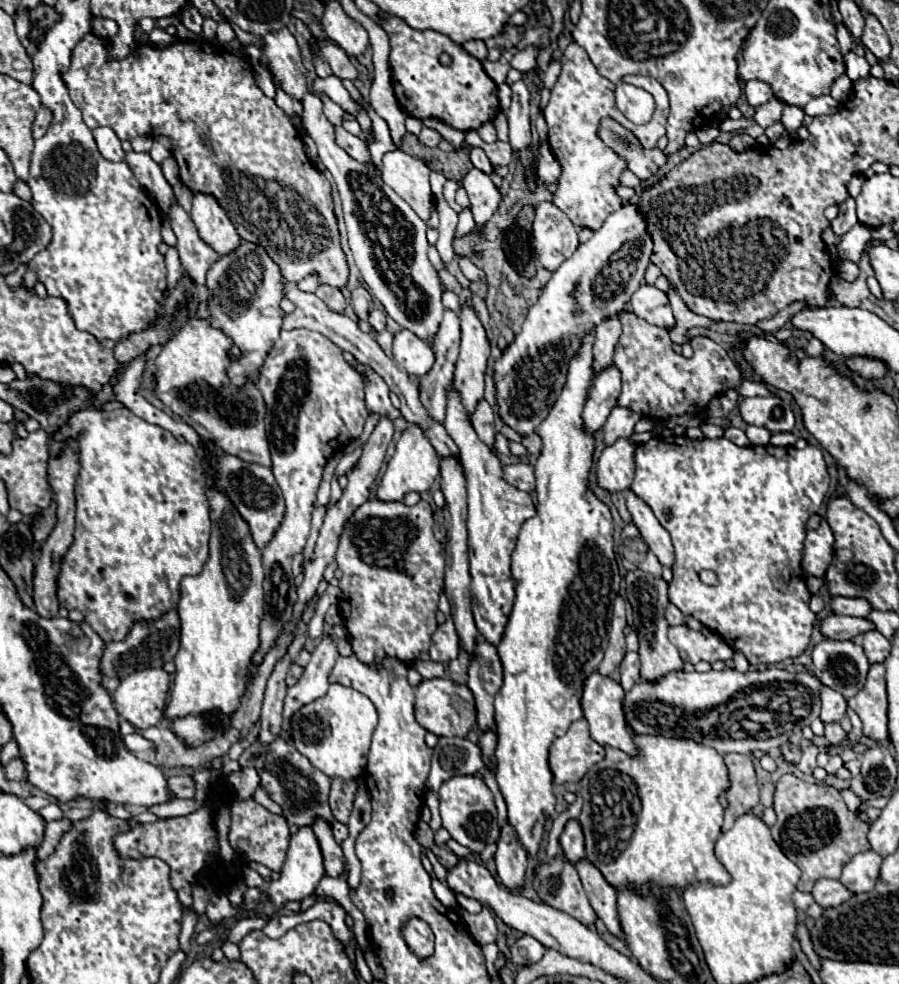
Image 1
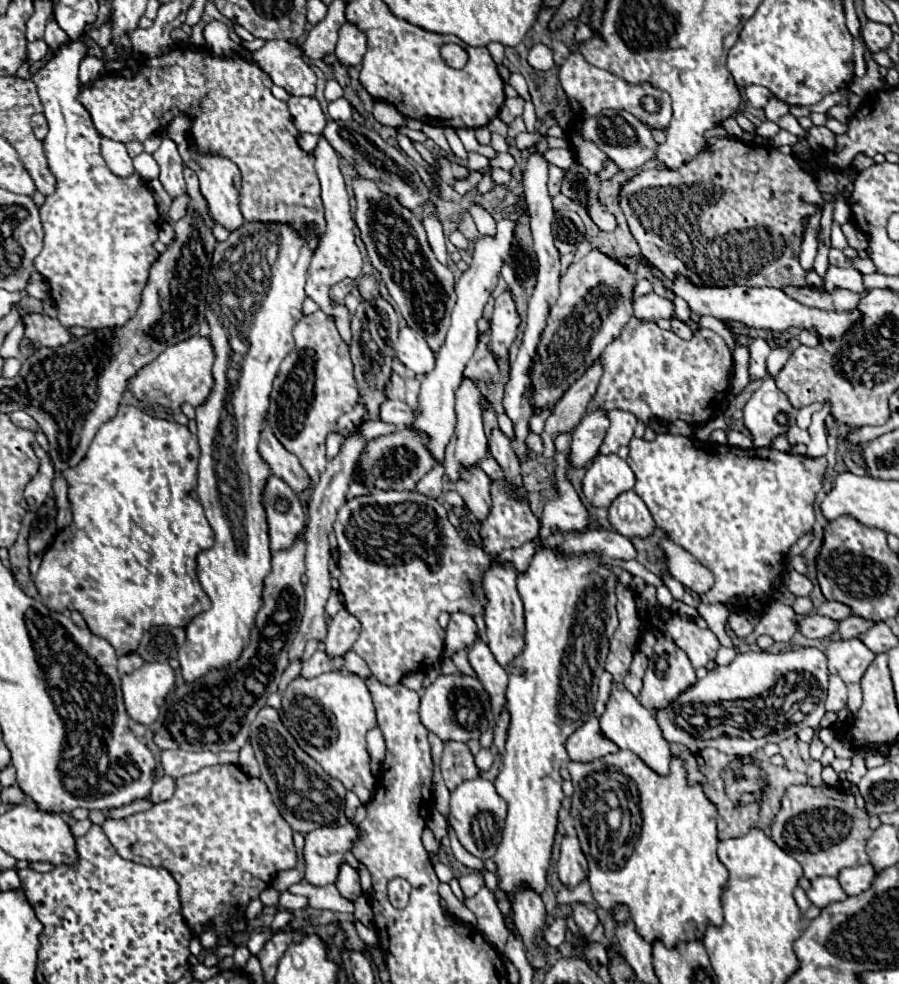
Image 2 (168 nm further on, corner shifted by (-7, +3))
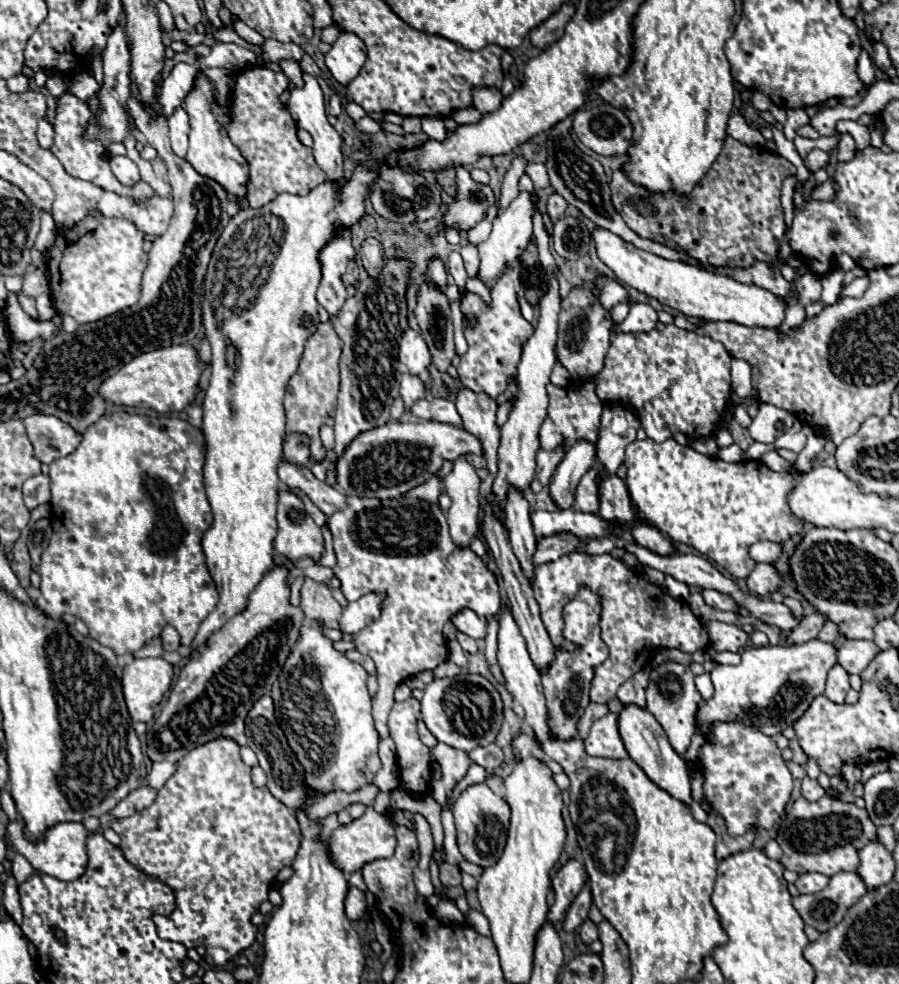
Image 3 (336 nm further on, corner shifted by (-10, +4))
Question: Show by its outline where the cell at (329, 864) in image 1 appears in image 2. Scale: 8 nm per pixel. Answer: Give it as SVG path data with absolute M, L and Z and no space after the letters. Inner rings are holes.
M345 861L339 869L339 875L337 875L337 881L335 881L339 893L349 899L349 901L355 901L357 895L361 893L361 885L359 885L359 875L357 871Z

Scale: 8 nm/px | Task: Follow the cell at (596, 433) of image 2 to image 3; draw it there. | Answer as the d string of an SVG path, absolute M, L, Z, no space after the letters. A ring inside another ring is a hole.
M576 442L562 458L556 468L556 474L550 482L550 498L562 510L572 508L574 504L574 490L578 480L592 468L596 460L596 448L590 442Z

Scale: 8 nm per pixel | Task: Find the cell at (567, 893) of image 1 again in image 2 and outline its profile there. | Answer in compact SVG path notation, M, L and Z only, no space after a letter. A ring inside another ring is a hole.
M575 905L573 907L573 919L575 919L577 927L581 931L585 931L585 935L589 935L595 929L595 925L597 925L597 915L587 905Z

